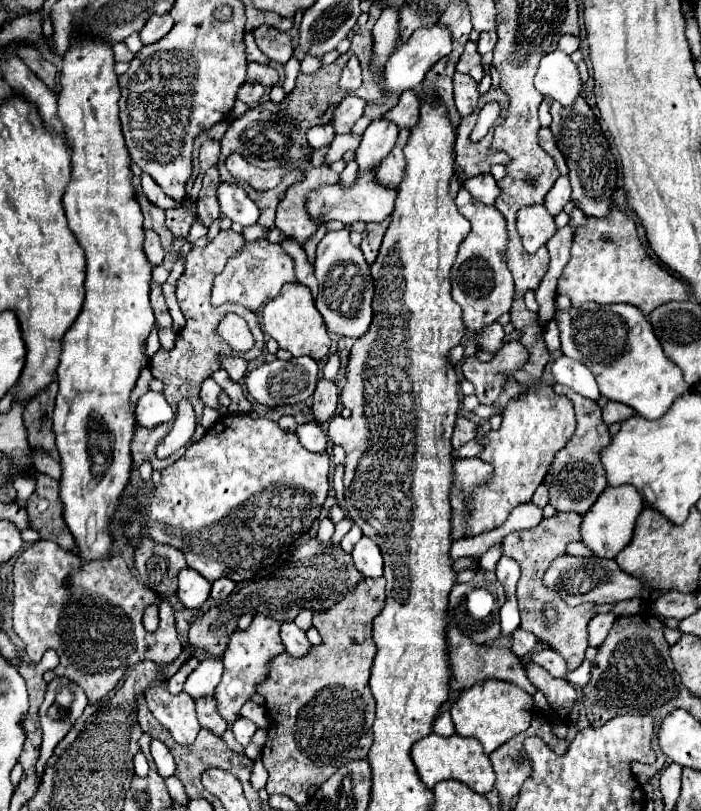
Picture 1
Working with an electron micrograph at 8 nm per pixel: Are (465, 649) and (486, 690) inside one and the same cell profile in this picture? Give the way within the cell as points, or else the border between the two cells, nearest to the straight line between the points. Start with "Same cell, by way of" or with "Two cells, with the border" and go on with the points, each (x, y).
Two cells, with the border (458, 693), (471, 688), (475, 683), (481, 682), (486, 678), (497, 678), (498, 680), (517, 684), (520, 688), (526, 690), (528, 694), (532, 695)

